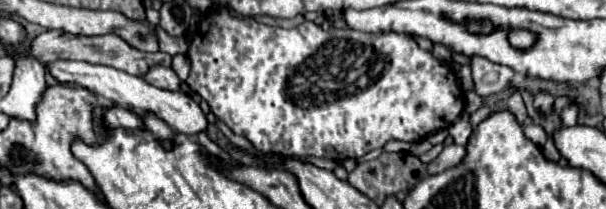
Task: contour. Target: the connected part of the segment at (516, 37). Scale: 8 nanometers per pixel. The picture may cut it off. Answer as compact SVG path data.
M511 30L509 42L513 42L513 46L517 46L519 50L527 50L529 44L535 42L535 34L529 34L527 30Z

